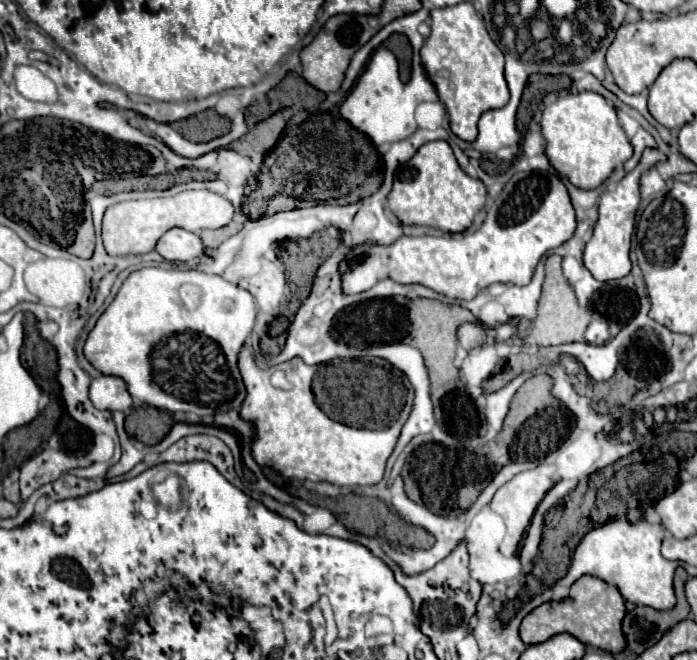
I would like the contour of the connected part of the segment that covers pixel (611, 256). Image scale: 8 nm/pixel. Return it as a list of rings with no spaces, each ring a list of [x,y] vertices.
[[[646,148],[642,152],[638,166],[632,172],[628,172],[614,190],[606,190],[600,196],[600,216],[598,216],[598,222],[594,226],[594,234],[592,234],[590,242],[586,244],[584,256],[582,256],[584,266],[590,270],[590,274],[596,280],[608,282],[608,280],[624,278],[630,272],[630,268],[632,268],[632,264],[630,264],[630,238],[634,232],[634,214],[636,214],[638,204],[640,204],[640,176],[644,170],[652,168],[660,160],[664,160],[664,154],[658,148]]]

